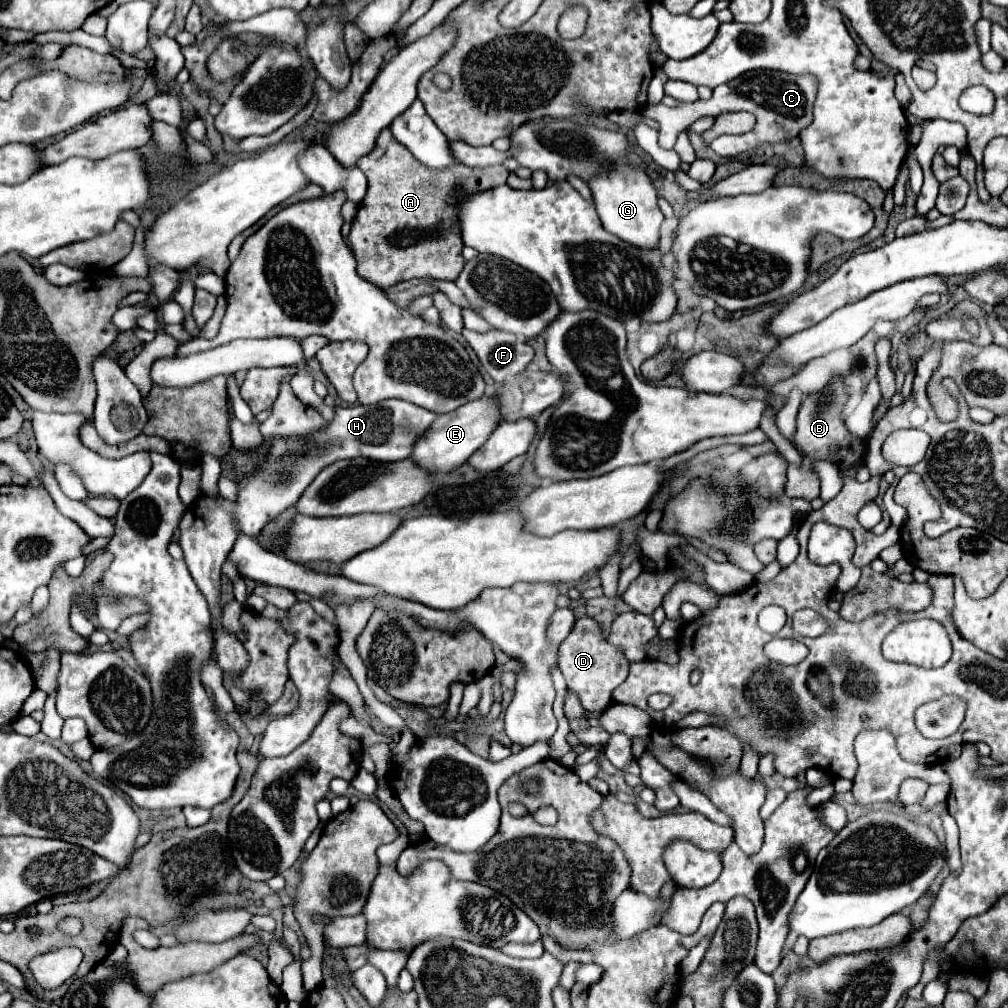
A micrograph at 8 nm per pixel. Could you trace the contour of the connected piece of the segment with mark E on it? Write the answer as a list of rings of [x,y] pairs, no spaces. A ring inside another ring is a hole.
[[[490,392],[490,394],[482,396],[480,400],[460,406],[458,410],[454,410],[450,414],[440,414],[432,426],[432,432],[428,432],[422,440],[418,440],[410,458],[414,462],[420,462],[426,470],[430,470],[434,474],[448,474],[448,472],[456,470],[458,466],[462,466],[486,442],[486,438],[490,438],[490,434],[502,422],[504,420],[500,414],[498,394]]]

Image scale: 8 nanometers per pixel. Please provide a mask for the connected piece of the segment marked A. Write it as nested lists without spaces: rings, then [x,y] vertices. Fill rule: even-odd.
[[[390,126],[380,132],[374,150],[362,156],[356,166],[368,178],[368,192],[358,206],[358,216],[352,222],[348,240],[358,262],[358,274],[380,288],[412,278],[456,280],[464,266],[464,242],[456,204],[466,194],[478,194],[478,190],[506,184],[510,176],[502,164],[488,168],[456,164],[430,170],[390,134]]]

